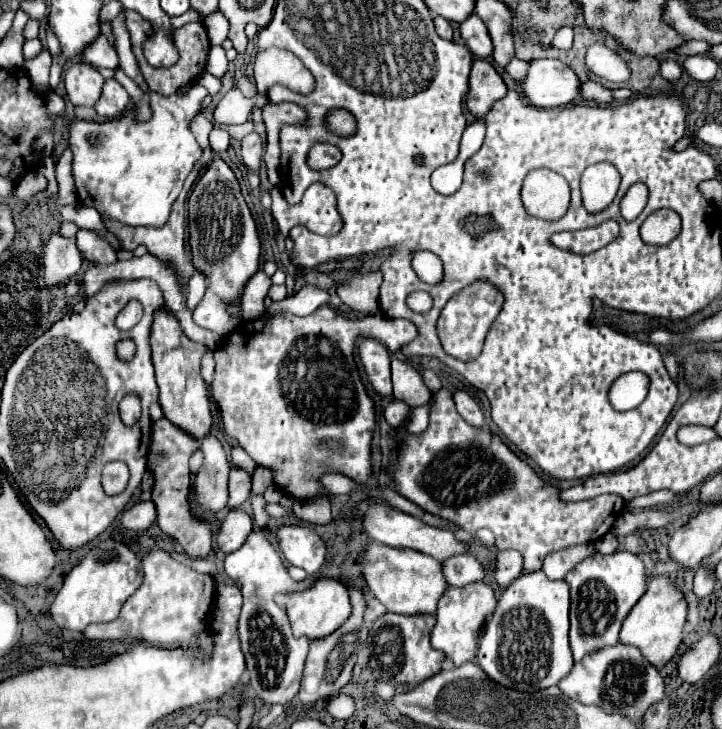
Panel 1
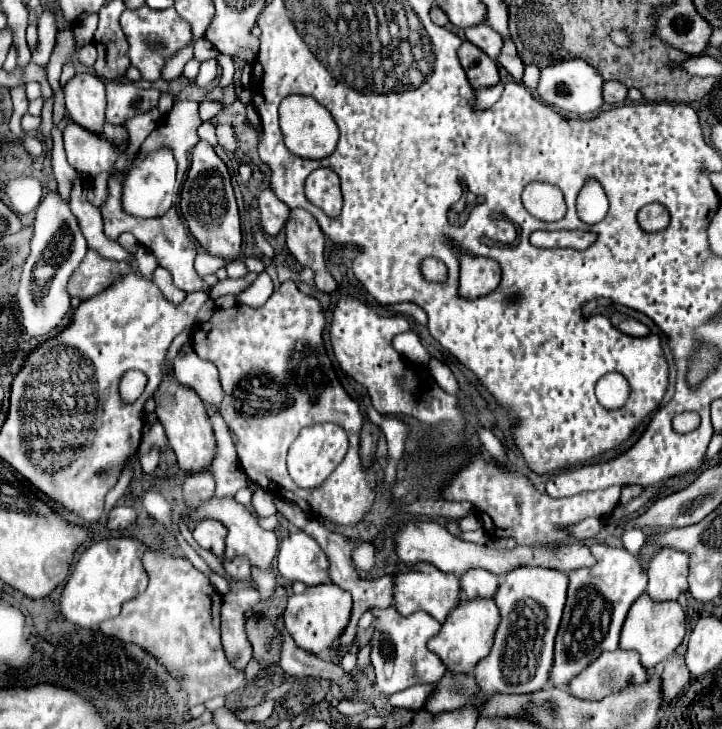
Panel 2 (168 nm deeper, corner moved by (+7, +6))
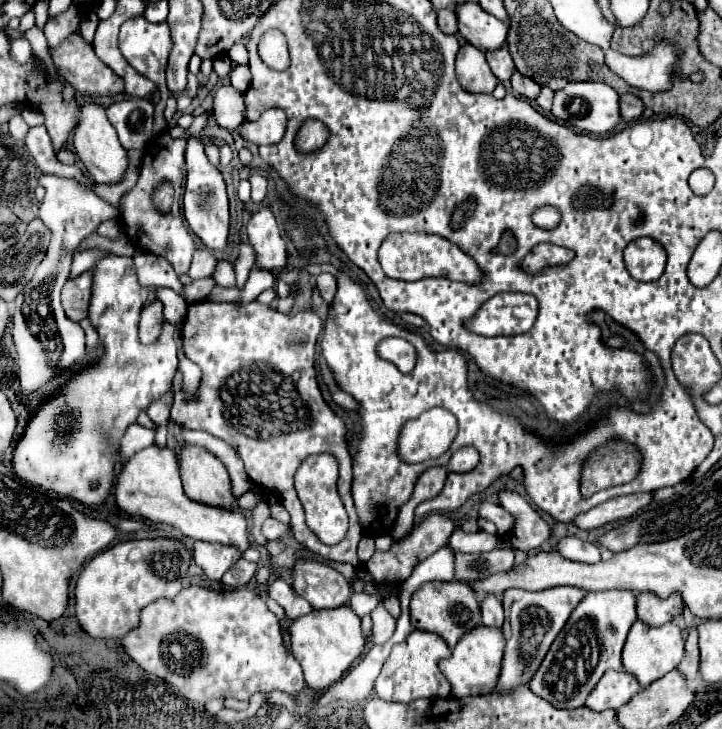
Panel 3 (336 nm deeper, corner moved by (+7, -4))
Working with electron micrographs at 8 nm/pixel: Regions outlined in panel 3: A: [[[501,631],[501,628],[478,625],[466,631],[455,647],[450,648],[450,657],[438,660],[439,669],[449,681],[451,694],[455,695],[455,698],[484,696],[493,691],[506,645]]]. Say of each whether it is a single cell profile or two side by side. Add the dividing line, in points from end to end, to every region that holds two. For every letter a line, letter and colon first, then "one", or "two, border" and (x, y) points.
A: one

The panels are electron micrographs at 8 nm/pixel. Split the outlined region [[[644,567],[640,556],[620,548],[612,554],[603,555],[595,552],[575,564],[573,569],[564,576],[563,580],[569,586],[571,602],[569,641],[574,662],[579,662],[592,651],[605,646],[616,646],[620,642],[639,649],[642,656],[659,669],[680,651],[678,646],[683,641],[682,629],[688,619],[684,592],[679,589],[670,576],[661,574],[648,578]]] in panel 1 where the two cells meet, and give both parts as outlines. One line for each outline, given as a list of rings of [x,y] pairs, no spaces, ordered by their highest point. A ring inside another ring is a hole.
[[[618,549],[615,553],[593,553],[579,561],[564,576],[570,594],[569,641],[574,662],[579,662],[592,651],[619,643],[619,631],[624,618],[647,590],[647,576],[640,556]]]
[[[662,574],[649,576],[647,590],[644,591],[636,606],[628,612],[627,618],[624,618],[623,627],[619,631],[619,642],[639,649],[642,656],[659,669],[680,651],[678,646],[683,641],[682,629],[687,619],[688,610],[684,592],[673,579]]]

